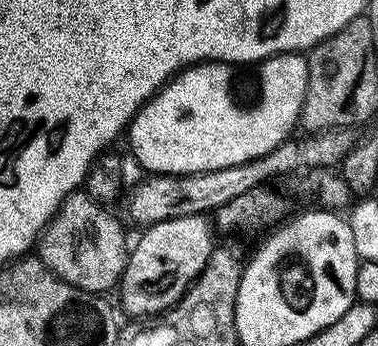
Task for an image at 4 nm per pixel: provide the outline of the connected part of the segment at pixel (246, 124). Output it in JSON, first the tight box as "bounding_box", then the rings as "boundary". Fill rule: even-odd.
{"bounding_box":[126,52,308,174],"boundary":[[[289,52],[277,54],[276,84],[274,80],[274,100],[269,100],[266,108],[254,112],[245,105],[232,102],[232,70],[227,62],[202,62],[180,71],[175,78],[164,83],[128,124],[126,139],[130,152],[137,158],[145,171],[152,174],[193,174],[218,168],[230,168],[270,152],[289,137],[292,129],[297,129],[300,121],[302,100],[306,96],[306,76],[308,60],[303,53]]]}

